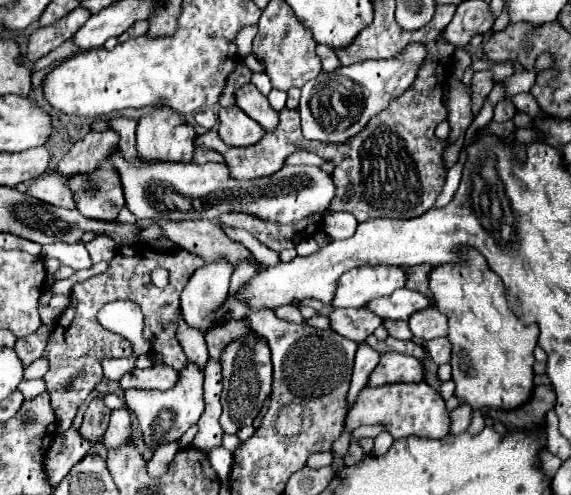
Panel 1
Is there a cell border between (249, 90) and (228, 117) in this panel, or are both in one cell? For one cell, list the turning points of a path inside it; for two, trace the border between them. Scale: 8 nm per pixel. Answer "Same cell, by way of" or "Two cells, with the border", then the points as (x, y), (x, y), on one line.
Two cells, with the border (236, 105), (249, 118), (260, 124), (260, 127), (263, 127), (266, 133)

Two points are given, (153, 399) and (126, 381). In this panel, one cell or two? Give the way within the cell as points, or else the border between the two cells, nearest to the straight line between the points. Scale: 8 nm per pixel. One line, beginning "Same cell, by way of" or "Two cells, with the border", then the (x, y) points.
Two cells, with the border (124, 391), (134, 387), (140, 389), (157, 389), (162, 391), (174, 388), (176, 386), (176, 381), (179, 381), (180, 371)

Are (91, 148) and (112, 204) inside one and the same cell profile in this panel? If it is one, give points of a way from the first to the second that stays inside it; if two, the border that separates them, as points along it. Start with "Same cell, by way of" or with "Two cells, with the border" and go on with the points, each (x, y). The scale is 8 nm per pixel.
Two cells, with the border (71, 176), (95, 173), (101, 167), (102, 163), (110, 161)

